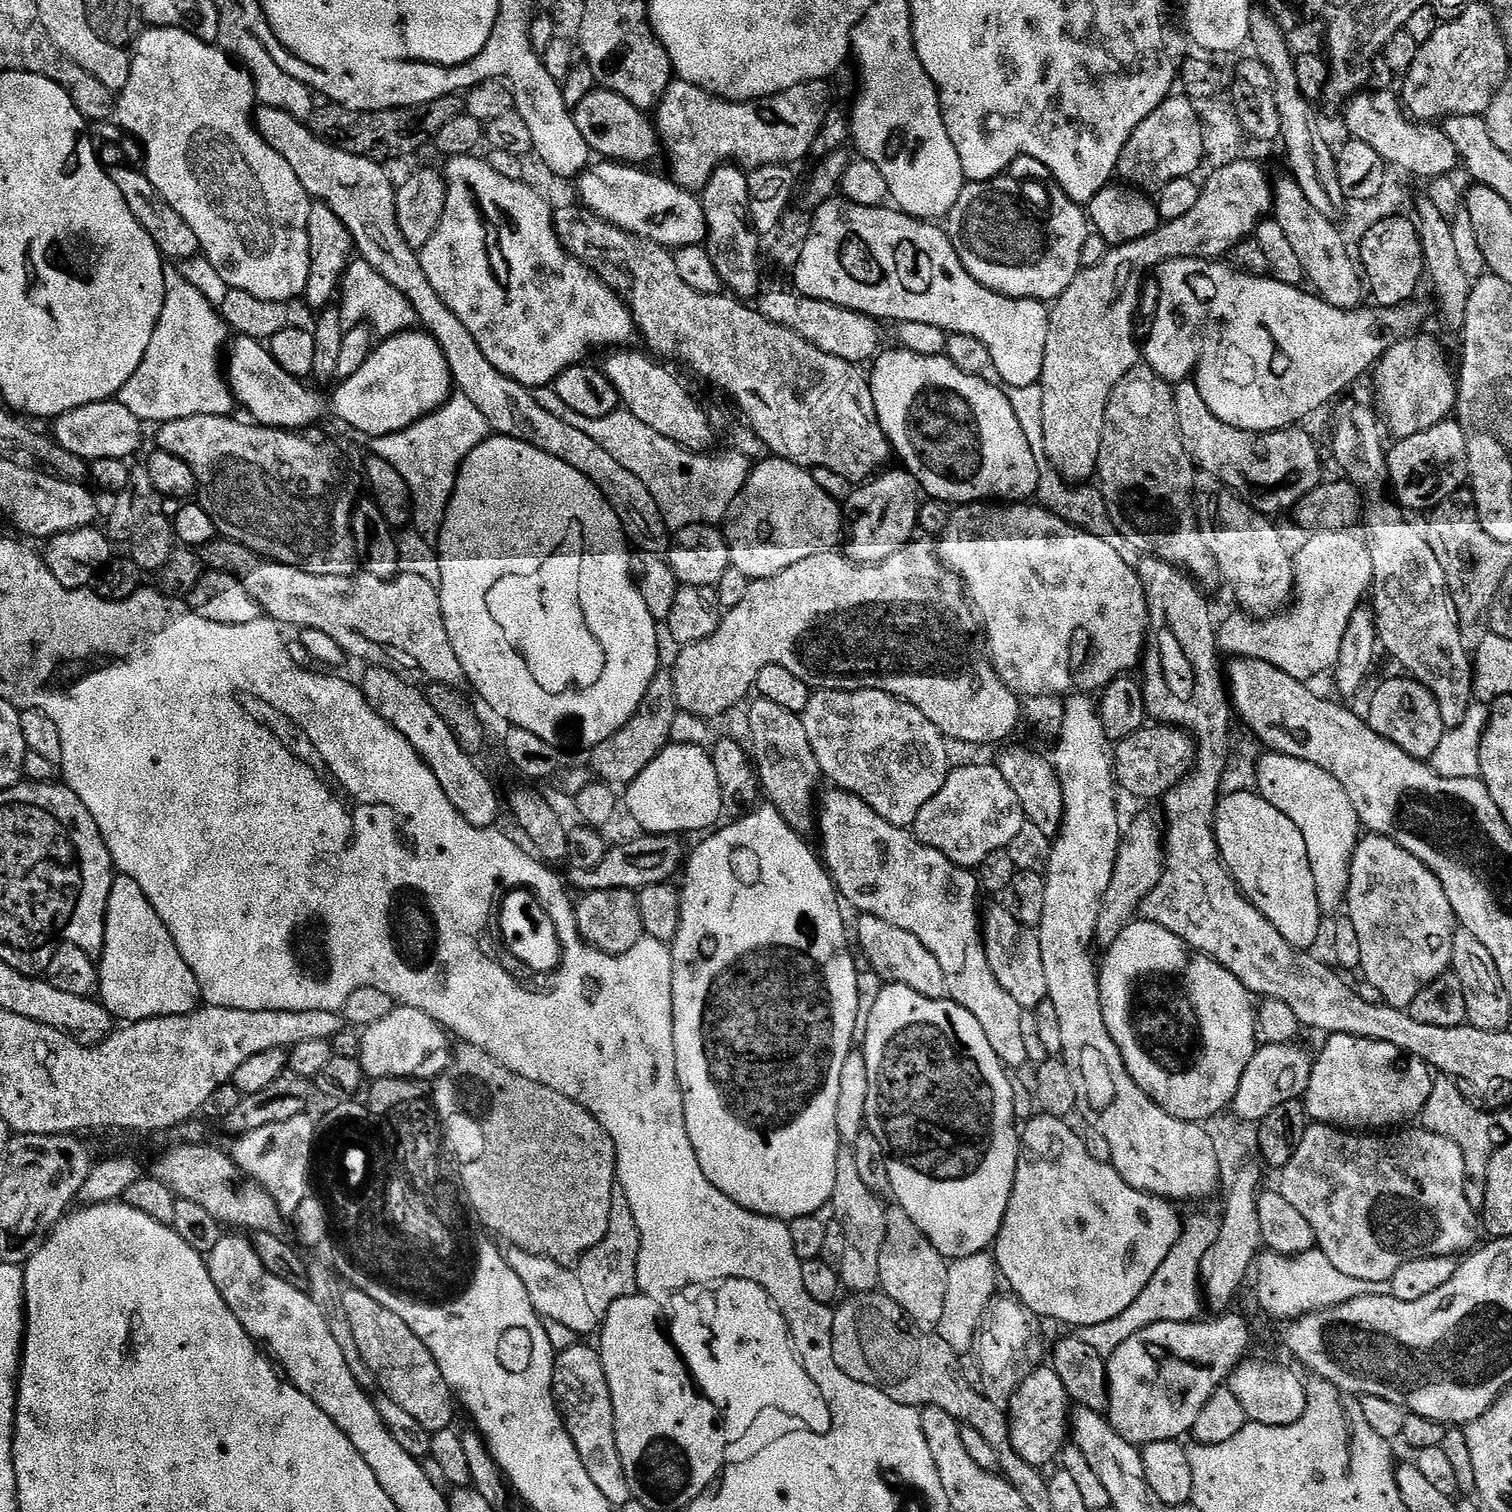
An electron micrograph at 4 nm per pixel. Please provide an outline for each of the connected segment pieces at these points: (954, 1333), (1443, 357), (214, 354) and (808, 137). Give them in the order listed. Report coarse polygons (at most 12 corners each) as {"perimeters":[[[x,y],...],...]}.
{"perimeters":[[[991,1253],[949,1263],[936,1335],[973,1349],[996,1292]],[[1432,336],[1400,340],[1374,369],[1387,431],[1453,415],[1458,376]],[[179,273],[118,402],[152,426],[232,416],[230,329]],[[673,79],[654,109],[670,179],[796,166],[830,107],[811,80],[722,100]]]}

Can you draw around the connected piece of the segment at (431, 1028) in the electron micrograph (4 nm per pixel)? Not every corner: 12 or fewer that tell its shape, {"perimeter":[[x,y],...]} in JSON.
{"perimeter":[[420,1008],[360,1032],[369,1081],[417,1075],[449,1037]]}

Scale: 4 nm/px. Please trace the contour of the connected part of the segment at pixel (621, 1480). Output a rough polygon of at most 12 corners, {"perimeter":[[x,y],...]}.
{"perimeter":[[600,1353],[556,1357],[564,1426],[604,1499],[633,1499]]}

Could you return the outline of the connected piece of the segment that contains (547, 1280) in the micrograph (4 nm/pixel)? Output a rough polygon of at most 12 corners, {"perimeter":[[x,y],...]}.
{"perimeter":[[509,1247],[534,1310],[577,1337],[598,1314],[571,1267]]}

